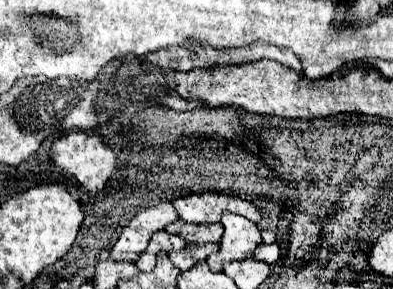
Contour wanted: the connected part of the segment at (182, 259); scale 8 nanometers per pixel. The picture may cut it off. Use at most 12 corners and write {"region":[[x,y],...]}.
{"region":[[187,244],[169,258],[179,270],[203,262],[217,244]]}

